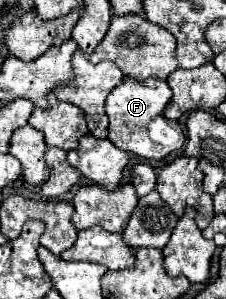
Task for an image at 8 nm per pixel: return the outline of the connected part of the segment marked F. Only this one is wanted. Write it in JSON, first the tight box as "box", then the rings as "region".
{"box":[106,77,186,161],"region":[[[126,77],[106,99],[106,115],[110,117],[110,141],[120,149],[130,151],[148,161],[162,161],[178,151],[186,135],[178,121],[164,117],[164,109],[172,99],[172,89],[164,81],[142,81],[136,83]]]}

